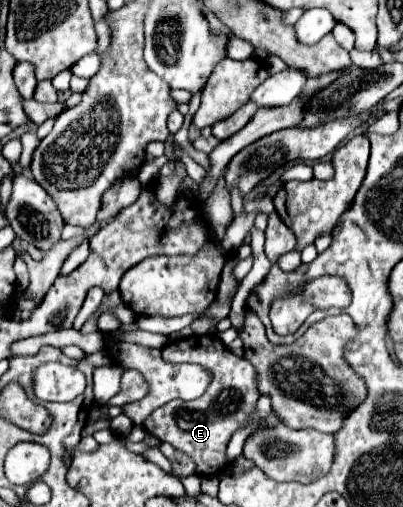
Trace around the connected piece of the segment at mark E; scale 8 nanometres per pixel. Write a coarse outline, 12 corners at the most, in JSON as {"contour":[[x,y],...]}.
{"contour":[[214,335],[162,347],[212,373],[200,399],[168,401],[142,427],[224,471],[226,445],[260,397],[256,369]]}

